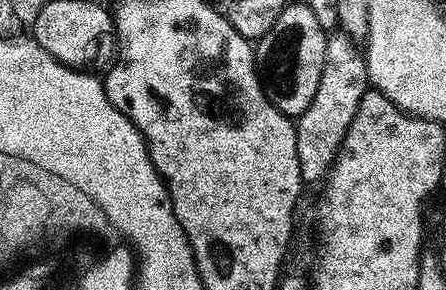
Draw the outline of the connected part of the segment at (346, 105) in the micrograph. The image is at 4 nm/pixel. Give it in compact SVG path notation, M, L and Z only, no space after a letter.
M345 32L331 33L326 40L326 59L324 72L320 72L320 88L316 88L312 104L304 108L294 128L296 156L300 160L302 177L307 183L319 183L329 173L346 138L346 132L360 108L360 100L366 95L369 86L366 56L359 43Z

